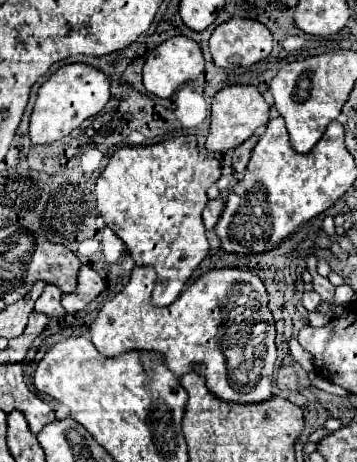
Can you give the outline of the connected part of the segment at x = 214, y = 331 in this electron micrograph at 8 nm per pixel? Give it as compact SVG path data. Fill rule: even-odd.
M135 267L125 289L103 305L95 323L89 329L89 339L103 357L117 357L127 351L155 351L161 353L167 367L181 381L189 371L205 377L207 389L217 399L227 403L263 403L273 399L273 371L277 361L275 321L267 307L267 291L263 281L247 269L213 269L189 285L183 295L169 307L153 307L151 291L155 287L155 271L151 267Z

